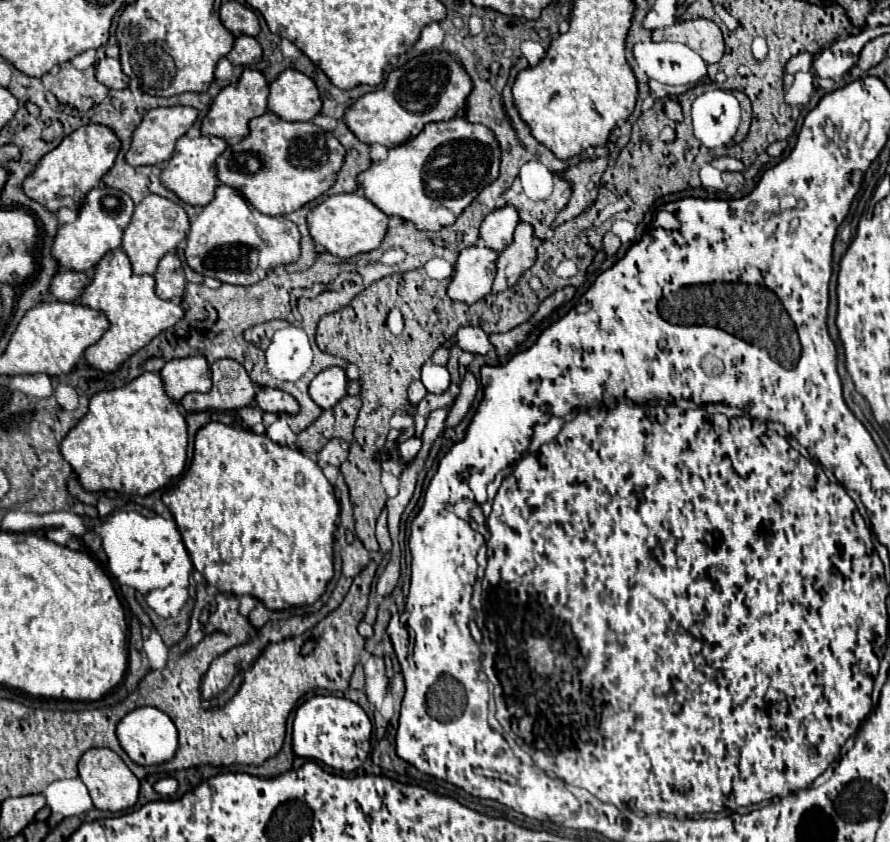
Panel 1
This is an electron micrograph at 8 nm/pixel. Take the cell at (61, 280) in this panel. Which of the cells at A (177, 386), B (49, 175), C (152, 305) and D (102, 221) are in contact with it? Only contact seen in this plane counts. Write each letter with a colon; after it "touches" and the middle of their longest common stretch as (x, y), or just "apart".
A: apart
B: apart
C: touches (86, 286)
D: touches (74, 271)

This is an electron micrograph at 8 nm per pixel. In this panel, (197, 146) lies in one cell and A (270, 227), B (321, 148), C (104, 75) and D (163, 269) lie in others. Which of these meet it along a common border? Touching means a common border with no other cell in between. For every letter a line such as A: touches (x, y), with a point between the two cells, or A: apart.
A: touches (211, 199)
B: touches (216, 164)
C: apart
D: apart

